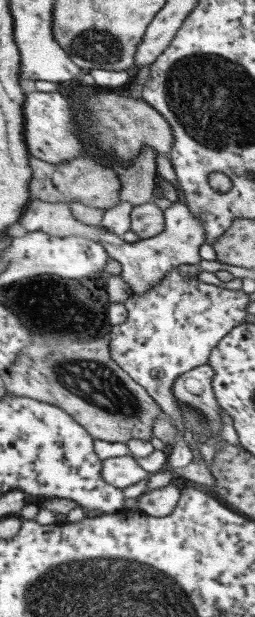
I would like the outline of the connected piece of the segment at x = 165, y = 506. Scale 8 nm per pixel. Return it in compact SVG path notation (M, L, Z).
M169 483L168 485L148 490L138 499L140 511L152 517L166 517L173 512L178 500L180 499L180 487L178 483Z

